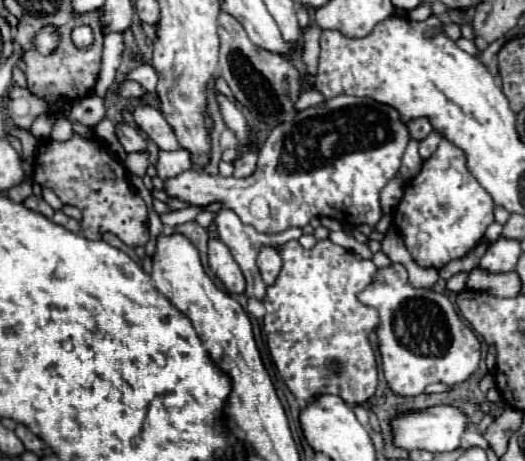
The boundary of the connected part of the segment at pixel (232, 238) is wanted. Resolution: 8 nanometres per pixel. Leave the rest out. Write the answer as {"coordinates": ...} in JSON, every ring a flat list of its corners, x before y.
{"coordinates":[[226,207,216,213,214,223,216,223,218,239,220,239,224,245,228,245,228,249,232,251,236,263,240,265,240,269,242,269,242,273,244,273,244,277,246,277,246,295,252,295,252,297,256,297,256,299,262,299,262,297,266,295,266,283,262,281,260,271,258,271,258,265,256,265,258,251,260,251,264,245,276,245,278,241,292,241,292,239,298,239,298,237,302,235,302,229,292,227,292,229,288,229,288,231,284,231,284,233,278,233,278,235,262,235,262,233,258,233,256,229,252,229,250,225,244,225,244,223,236,217,236,213,232,213,232,211,226,209]]}

